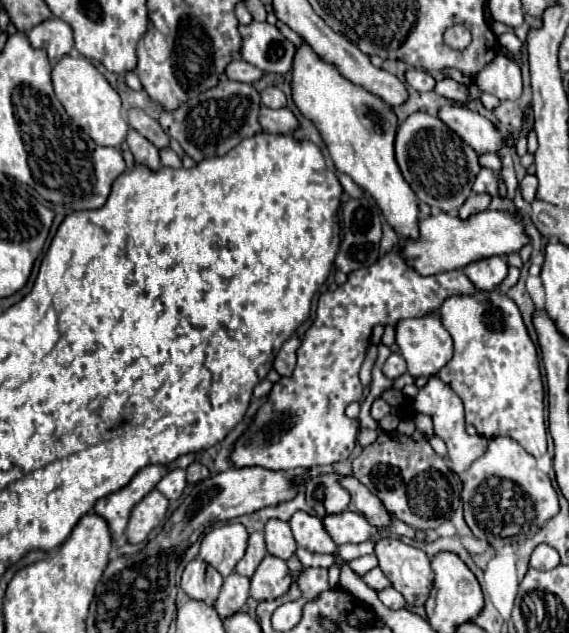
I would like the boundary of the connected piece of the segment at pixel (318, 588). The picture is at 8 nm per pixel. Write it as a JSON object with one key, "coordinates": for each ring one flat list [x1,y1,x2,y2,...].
{"coordinates":[[301,569,295,581,297,581,297,587,301,589,301,599,299,599,301,603,315,601,323,591,329,589,325,569]]}

